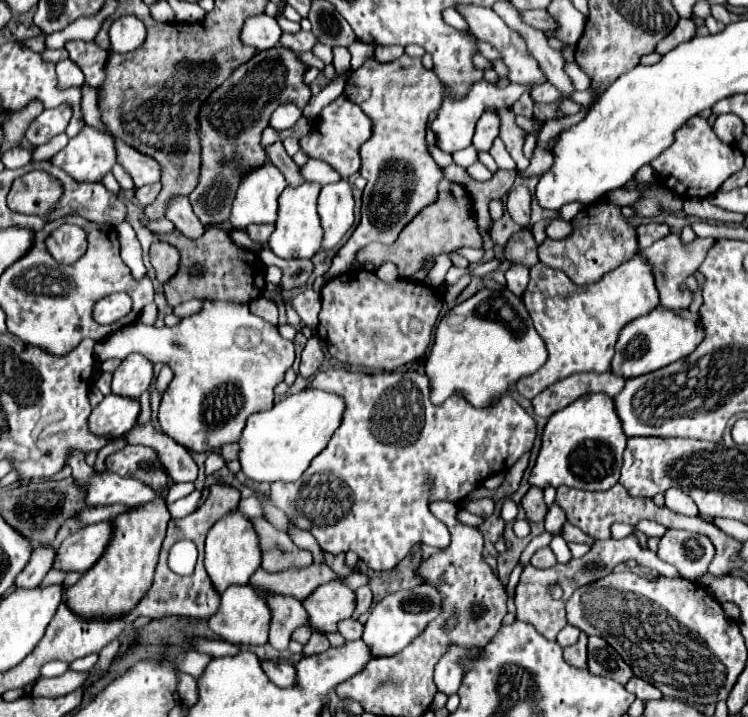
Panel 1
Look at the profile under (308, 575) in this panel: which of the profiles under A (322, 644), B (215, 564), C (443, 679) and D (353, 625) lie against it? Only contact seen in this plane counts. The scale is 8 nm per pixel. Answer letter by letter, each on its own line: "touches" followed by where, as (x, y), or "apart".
A: apart
B: touches (253, 574)
C: apart
D: apart

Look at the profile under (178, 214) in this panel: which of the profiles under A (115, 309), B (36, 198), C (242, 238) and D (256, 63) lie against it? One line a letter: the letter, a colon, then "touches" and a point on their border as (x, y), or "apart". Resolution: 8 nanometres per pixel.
A: apart
B: apart
C: apart
D: touches (195, 213)

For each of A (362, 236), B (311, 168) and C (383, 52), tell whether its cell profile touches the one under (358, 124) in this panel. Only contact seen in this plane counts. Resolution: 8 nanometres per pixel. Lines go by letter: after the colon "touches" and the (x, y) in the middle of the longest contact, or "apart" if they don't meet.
A: touches (371, 127)
B: touches (327, 164)
C: apart

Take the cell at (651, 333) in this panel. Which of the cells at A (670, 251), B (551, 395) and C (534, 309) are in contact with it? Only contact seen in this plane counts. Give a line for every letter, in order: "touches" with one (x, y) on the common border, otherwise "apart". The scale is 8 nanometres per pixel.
A: touches (672, 310)
B: touches (617, 374)
C: touches (622, 329)

